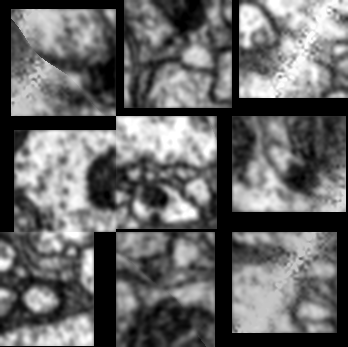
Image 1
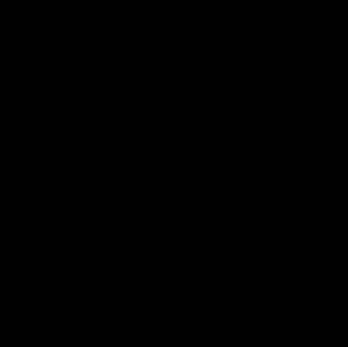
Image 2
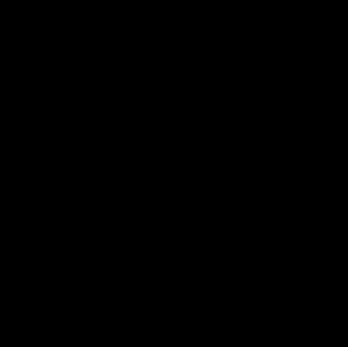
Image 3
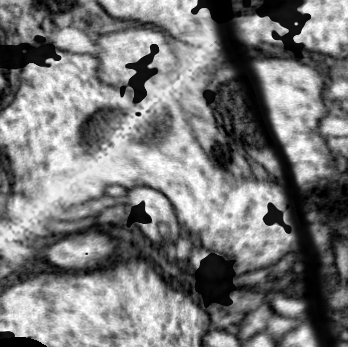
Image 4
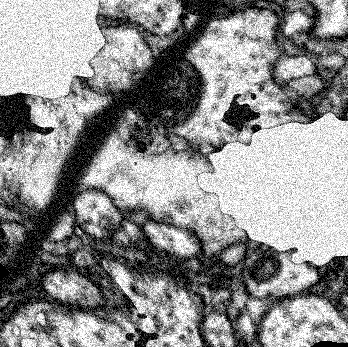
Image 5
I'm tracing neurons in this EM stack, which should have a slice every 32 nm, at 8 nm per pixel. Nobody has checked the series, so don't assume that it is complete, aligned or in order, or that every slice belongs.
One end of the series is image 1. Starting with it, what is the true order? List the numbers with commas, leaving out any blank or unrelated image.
1, 4, 5

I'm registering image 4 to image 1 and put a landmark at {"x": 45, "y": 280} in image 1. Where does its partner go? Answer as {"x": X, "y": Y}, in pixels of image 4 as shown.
{"x": 77, "y": 230}

